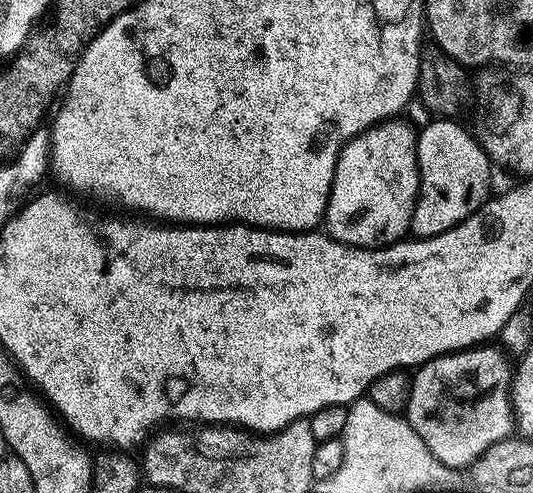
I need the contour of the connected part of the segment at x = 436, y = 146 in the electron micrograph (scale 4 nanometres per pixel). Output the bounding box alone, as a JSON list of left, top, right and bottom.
[411,120,493,238]

